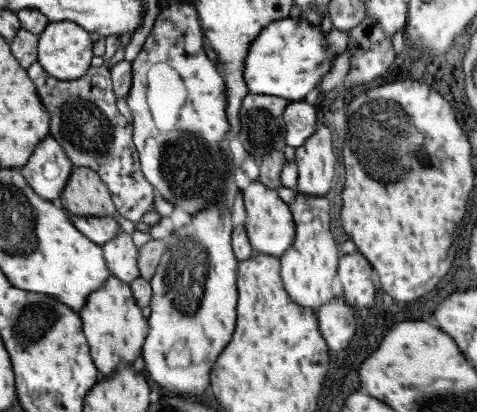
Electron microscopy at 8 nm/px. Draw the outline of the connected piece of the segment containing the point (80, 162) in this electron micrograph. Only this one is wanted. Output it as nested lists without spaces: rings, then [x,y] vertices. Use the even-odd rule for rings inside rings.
[[[37,62],[25,70],[49,115],[49,134],[63,149],[72,166],[85,167],[97,173],[105,183],[117,212],[132,223],[140,220],[148,210],[154,210],[155,192],[140,169],[138,154],[132,143],[132,122],[115,107],[106,64],[90,66],[81,78],[72,81],[58,81],[49,76]]]

